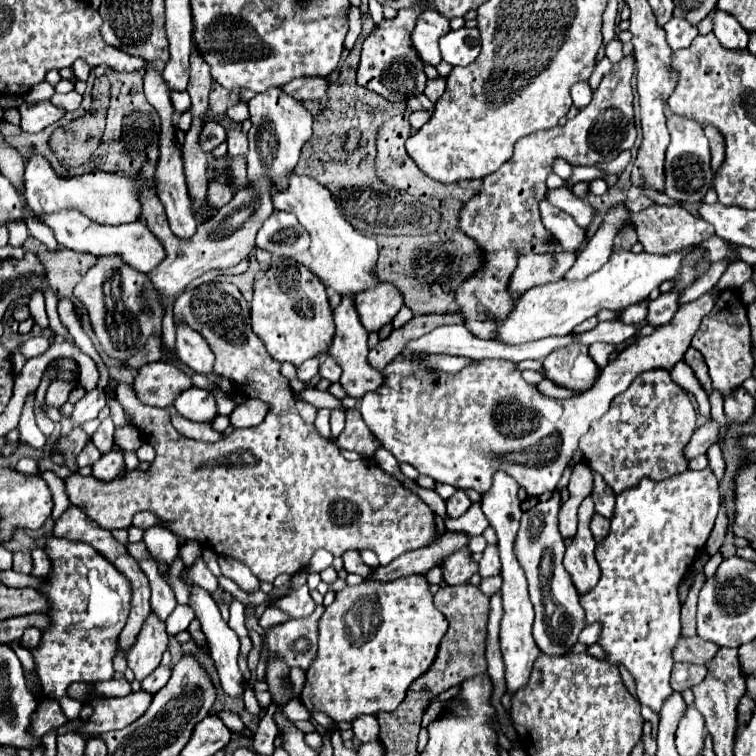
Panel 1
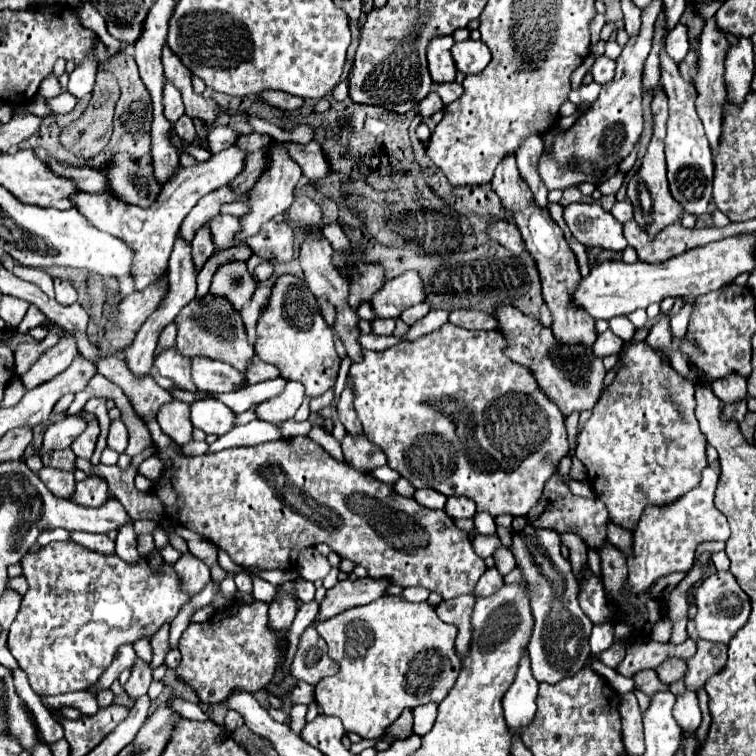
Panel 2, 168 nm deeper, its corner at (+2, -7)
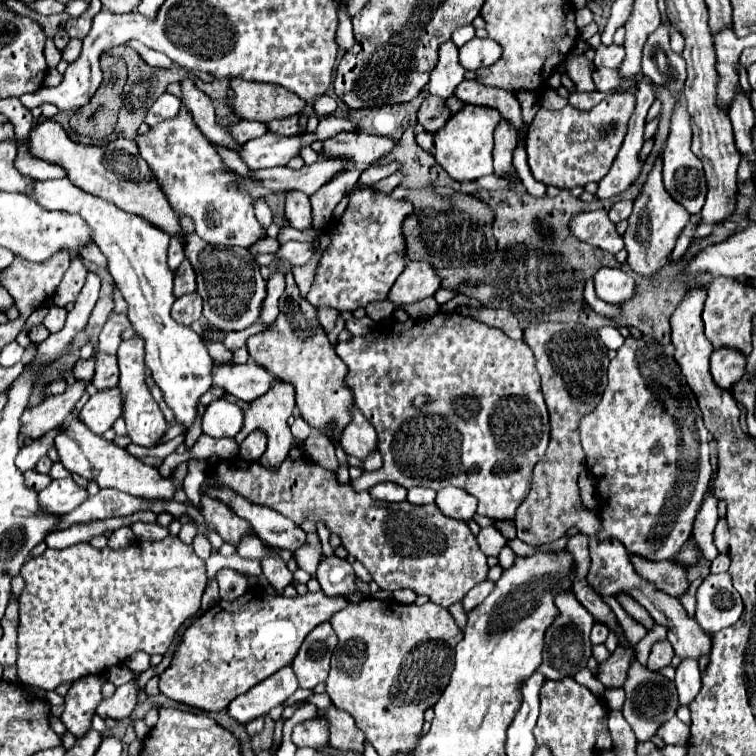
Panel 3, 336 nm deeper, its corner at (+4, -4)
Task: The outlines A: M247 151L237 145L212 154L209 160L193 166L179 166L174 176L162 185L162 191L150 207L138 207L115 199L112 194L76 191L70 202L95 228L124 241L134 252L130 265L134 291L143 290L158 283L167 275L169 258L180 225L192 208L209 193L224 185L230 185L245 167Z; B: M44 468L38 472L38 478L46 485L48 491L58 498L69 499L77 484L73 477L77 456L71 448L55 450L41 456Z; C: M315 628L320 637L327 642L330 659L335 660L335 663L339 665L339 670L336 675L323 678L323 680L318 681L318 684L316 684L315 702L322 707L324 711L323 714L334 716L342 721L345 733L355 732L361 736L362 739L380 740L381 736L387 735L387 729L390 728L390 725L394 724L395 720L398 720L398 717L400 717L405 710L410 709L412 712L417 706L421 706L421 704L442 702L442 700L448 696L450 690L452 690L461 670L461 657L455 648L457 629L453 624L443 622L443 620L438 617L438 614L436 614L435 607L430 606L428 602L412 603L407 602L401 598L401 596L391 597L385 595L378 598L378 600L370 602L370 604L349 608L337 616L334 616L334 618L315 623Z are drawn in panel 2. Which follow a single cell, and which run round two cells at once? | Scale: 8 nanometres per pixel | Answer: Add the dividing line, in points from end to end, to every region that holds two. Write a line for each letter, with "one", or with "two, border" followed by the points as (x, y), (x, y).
A: one
B: two, border (44, 467), (50, 466), (72, 472)
C: one

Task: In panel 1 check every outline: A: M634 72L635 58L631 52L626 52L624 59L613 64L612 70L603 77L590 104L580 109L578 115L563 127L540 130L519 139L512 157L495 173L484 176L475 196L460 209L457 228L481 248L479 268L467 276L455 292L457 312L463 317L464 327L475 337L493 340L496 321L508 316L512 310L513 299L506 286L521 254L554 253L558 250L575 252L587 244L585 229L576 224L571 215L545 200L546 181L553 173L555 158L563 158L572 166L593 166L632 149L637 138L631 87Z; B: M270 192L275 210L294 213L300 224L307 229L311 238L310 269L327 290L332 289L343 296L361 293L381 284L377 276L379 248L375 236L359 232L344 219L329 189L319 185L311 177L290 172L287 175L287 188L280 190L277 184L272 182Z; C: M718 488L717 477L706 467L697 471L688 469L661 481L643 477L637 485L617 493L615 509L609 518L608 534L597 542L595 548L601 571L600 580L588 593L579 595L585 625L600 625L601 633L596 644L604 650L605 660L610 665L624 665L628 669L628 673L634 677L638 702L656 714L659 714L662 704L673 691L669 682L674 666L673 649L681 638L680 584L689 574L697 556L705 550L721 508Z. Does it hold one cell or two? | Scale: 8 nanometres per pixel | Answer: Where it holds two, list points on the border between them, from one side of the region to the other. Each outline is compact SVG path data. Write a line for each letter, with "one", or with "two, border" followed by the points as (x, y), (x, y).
A: two, border (544, 200), (539, 203), (542, 224), (556, 239), (561, 249)
B: one
C: one

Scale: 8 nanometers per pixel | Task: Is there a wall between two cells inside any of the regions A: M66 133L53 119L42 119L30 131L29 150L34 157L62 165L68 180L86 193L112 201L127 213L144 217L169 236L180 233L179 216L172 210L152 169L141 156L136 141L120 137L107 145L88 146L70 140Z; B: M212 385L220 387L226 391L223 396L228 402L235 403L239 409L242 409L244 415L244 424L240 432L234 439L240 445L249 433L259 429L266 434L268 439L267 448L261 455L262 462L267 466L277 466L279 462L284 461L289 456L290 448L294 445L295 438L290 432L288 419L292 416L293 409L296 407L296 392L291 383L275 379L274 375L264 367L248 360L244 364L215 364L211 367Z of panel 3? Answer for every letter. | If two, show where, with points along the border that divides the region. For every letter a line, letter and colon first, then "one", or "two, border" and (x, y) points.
A: one
B: two, border (275, 379), (262, 395), (252, 400), (243, 400), (228, 394)

